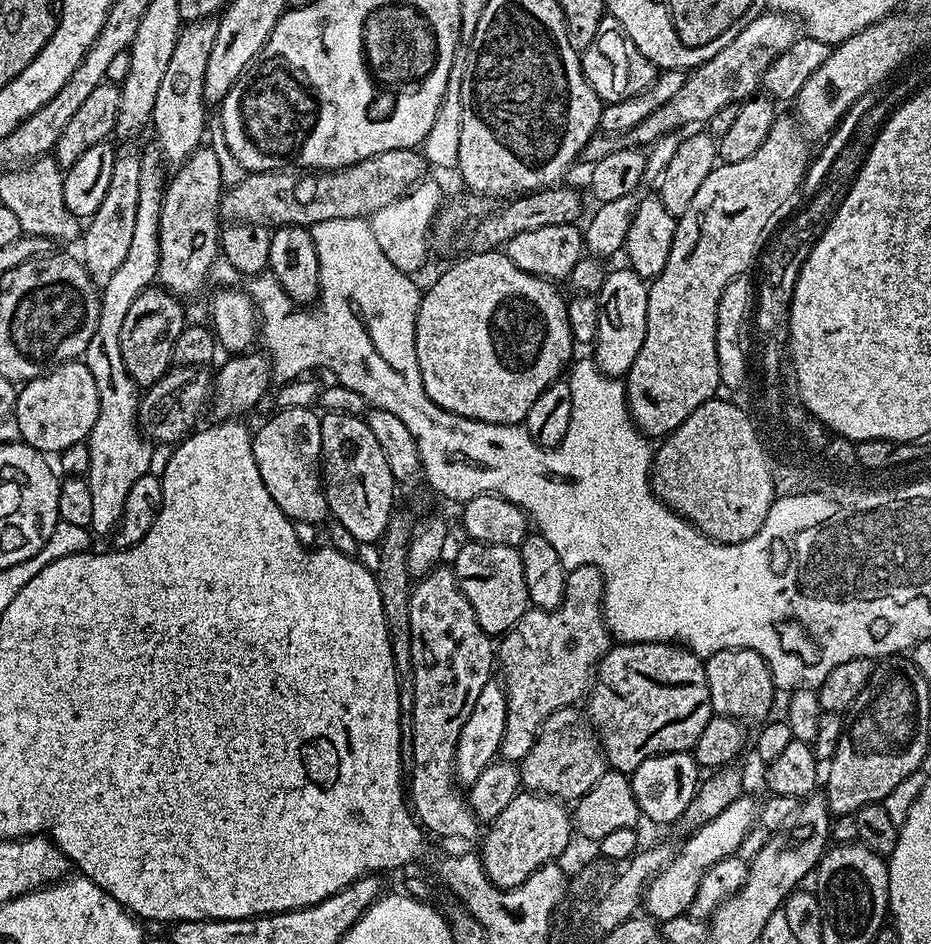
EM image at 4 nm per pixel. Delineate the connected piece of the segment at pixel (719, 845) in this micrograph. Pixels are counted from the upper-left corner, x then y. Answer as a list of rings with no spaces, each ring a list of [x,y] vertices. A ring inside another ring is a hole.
[[[742,794],[726,806],[721,814],[695,829],[680,850],[677,849],[663,871],[656,875],[649,884],[644,899],[647,915],[660,924],[669,921],[670,918],[685,915],[697,896],[698,886],[701,885],[701,880],[708,872],[708,868],[726,857],[735,855],[742,844],[742,839],[757,825],[758,821],[759,803],[748,797],[748,794]]]

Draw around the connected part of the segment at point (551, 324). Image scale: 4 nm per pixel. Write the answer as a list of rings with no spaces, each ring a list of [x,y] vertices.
[[[503,251],[473,253],[450,265],[421,295],[416,353],[422,386],[447,412],[491,424],[520,424],[534,398],[561,379],[573,359],[568,306],[553,281],[518,270]]]

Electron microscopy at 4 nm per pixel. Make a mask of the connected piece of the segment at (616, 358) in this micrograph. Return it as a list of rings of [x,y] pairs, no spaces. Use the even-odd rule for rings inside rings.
[[[621,266],[607,273],[598,293],[598,334],[594,345],[594,363],[602,374],[617,378],[627,377],[638,350],[642,350],[642,338],[646,338],[646,302],[648,284],[637,272]]]

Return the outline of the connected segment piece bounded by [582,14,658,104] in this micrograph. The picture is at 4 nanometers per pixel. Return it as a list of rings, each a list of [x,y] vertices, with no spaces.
[[[607,14],[598,26],[598,34],[594,34],[594,42],[590,42],[590,46],[582,53],[582,63],[584,77],[592,89],[599,94],[601,101],[610,104],[639,96],[658,75],[657,69],[645,58],[642,50],[630,42],[626,30],[622,30],[616,19]]]

